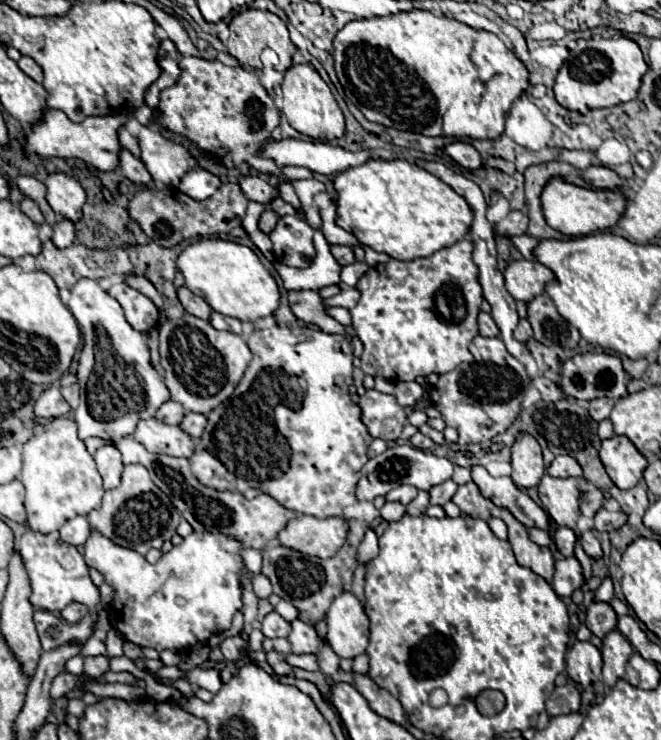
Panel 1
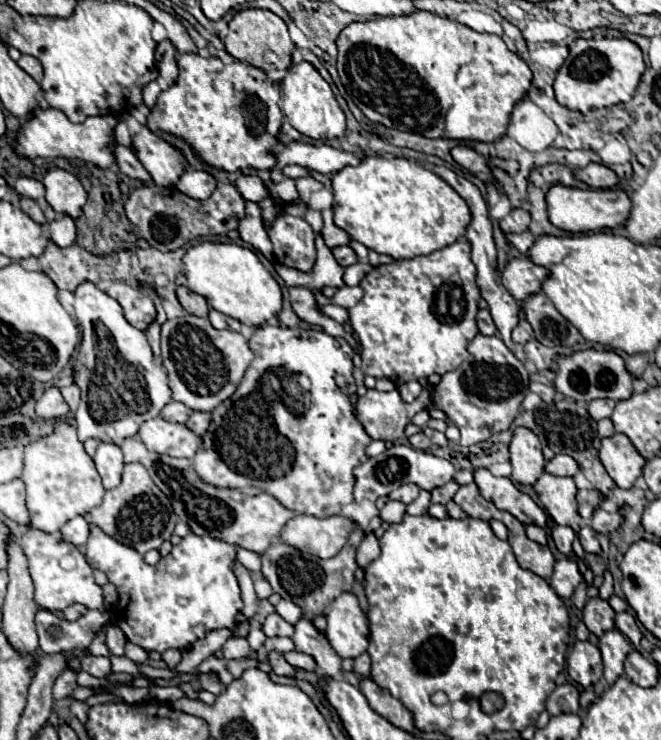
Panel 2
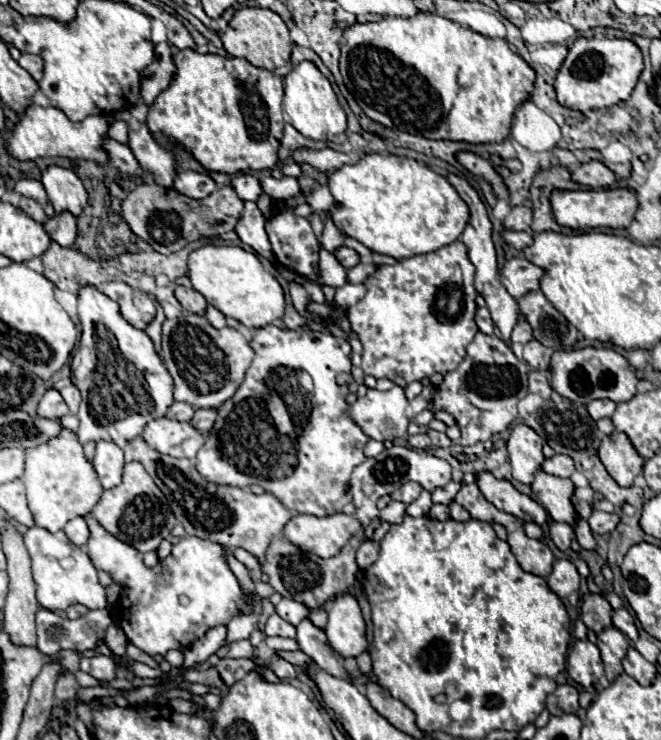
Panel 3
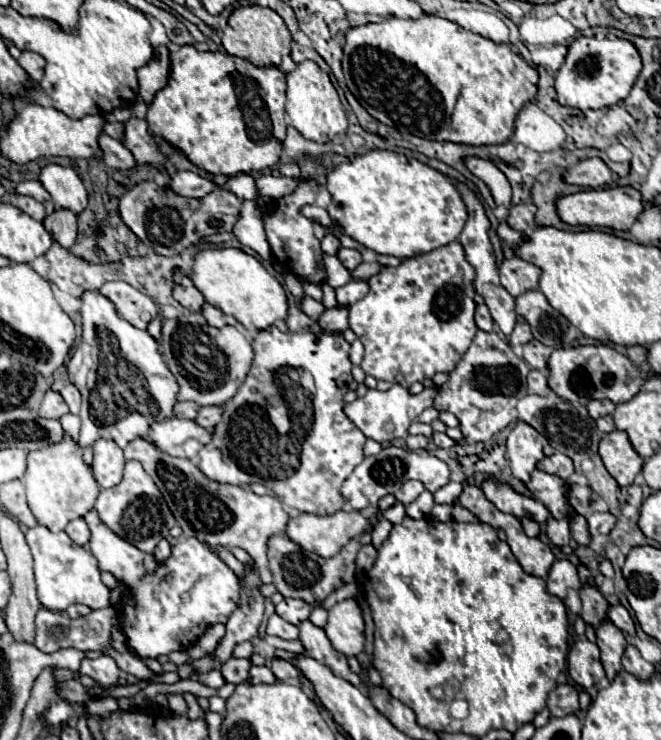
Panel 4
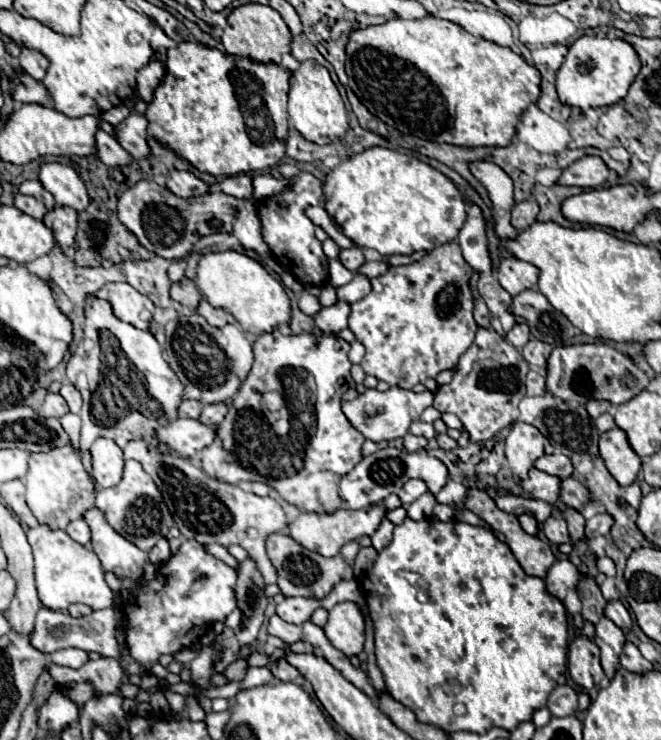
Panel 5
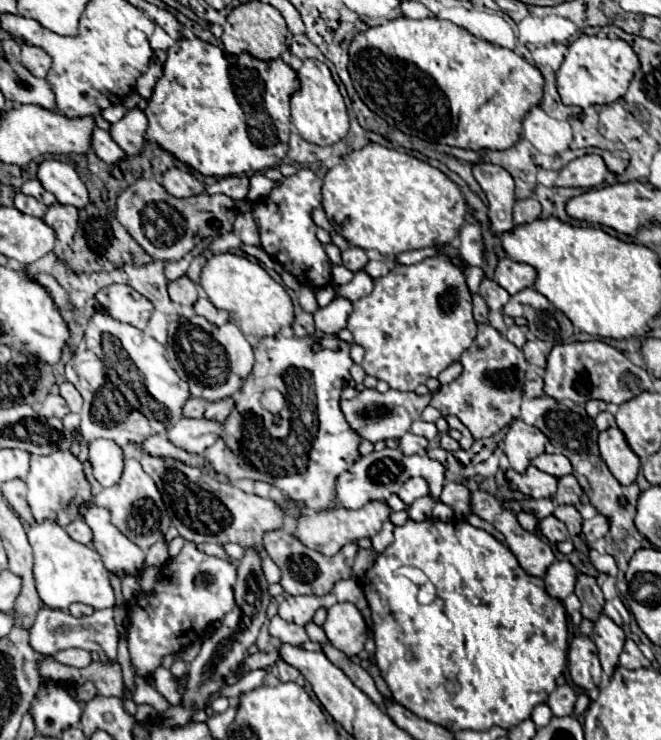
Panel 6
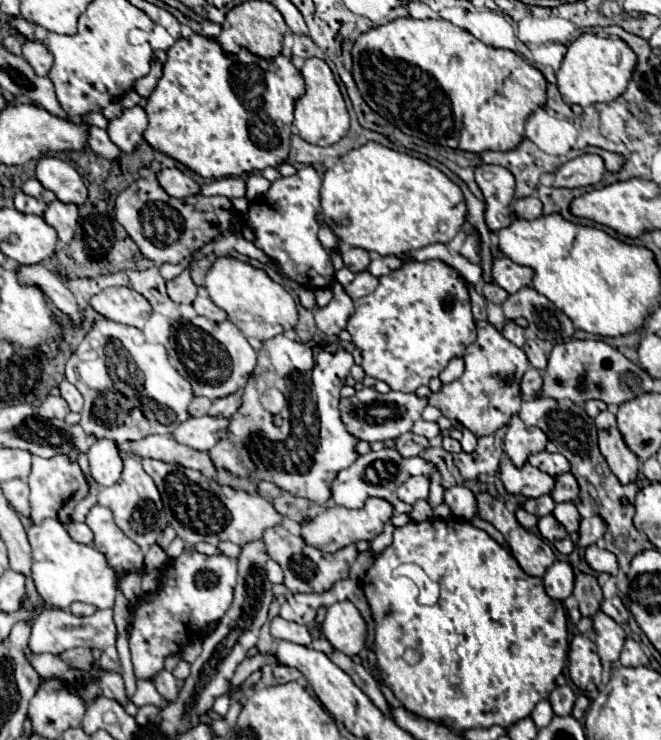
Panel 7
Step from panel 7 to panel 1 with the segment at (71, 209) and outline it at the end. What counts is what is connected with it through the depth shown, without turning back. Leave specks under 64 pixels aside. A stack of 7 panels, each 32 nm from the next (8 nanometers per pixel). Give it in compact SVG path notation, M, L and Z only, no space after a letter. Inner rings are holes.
M60 218L54 226L52 226L52 242L58 246L58 248L68 248L74 244L74 238L76 238L76 230L74 230L74 224L70 220L64 220Z

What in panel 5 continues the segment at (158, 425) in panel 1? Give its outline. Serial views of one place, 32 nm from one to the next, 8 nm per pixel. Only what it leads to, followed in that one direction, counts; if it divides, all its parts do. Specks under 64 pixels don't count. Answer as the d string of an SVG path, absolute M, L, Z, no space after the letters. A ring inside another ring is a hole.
M176 420L156 432L160 440L164 440L172 450L182 456L194 458L202 452L204 446L212 444L216 438L216 428L212 424L204 424L200 420Z

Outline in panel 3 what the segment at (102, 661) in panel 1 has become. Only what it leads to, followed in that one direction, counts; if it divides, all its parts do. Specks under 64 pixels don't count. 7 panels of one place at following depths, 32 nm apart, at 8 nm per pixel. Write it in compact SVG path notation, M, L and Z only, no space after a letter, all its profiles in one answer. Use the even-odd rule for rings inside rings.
M94 656L94 658L82 658L82 672L94 676L100 682L112 682L112 680L116 680L118 668L116 668L114 658Z

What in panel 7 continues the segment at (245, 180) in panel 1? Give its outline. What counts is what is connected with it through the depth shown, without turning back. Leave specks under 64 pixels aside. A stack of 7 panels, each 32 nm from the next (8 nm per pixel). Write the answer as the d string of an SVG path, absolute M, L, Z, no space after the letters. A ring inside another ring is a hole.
M220 178L214 180L212 184L204 184L202 192L204 196L226 196L226 198L240 198L246 194L246 184L244 178Z

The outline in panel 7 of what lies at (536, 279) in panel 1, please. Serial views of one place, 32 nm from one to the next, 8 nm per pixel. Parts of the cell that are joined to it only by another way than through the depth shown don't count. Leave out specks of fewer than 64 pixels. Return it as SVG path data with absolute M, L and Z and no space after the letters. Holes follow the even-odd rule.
M496 258L492 264L492 280L506 292L518 292L532 284L532 270L512 262L510 258Z

